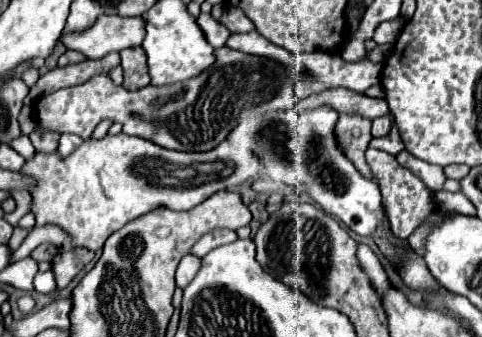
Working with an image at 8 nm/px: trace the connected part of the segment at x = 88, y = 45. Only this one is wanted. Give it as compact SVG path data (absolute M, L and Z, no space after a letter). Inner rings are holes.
M101 16L91 30L85 30L83 34L67 34L61 40L67 48L79 50L87 58L103 58L111 52L141 46L145 40L145 20L141 16Z

